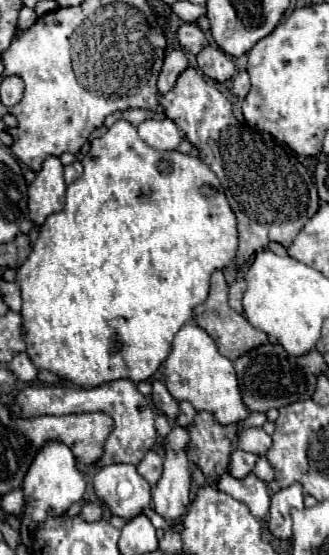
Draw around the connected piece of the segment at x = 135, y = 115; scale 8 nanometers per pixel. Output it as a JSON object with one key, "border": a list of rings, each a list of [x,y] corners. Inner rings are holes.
{"border":[[[127,109],[124,111],[117,111],[109,115],[104,122],[107,128],[110,128],[115,121],[124,119],[129,121],[134,127],[137,127],[145,119],[165,119],[167,116],[164,112],[147,111],[141,109]]]}

